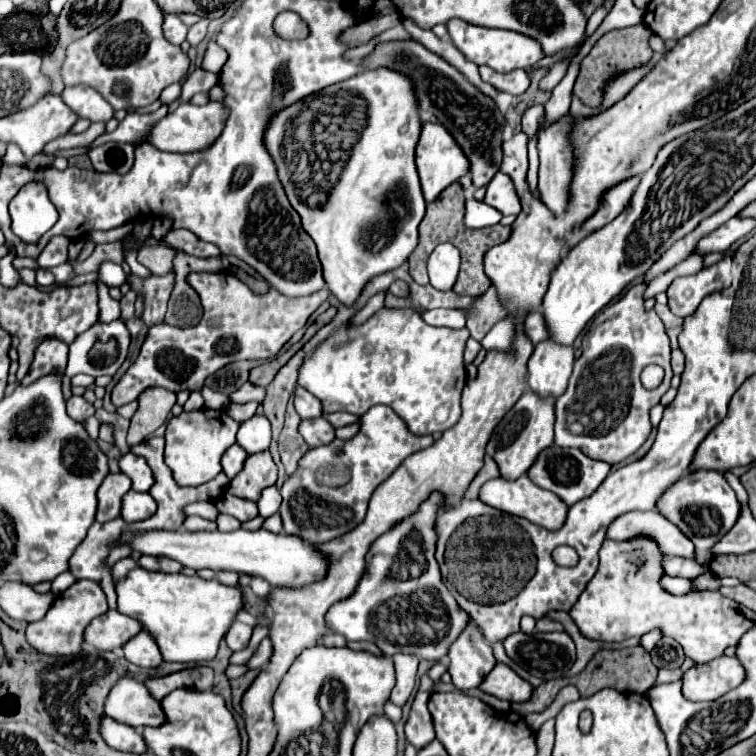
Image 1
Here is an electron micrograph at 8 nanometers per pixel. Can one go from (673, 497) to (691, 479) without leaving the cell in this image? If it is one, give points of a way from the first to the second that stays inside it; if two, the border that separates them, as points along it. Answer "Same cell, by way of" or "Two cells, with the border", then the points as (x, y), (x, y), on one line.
Same cell, by way of (681, 487)

